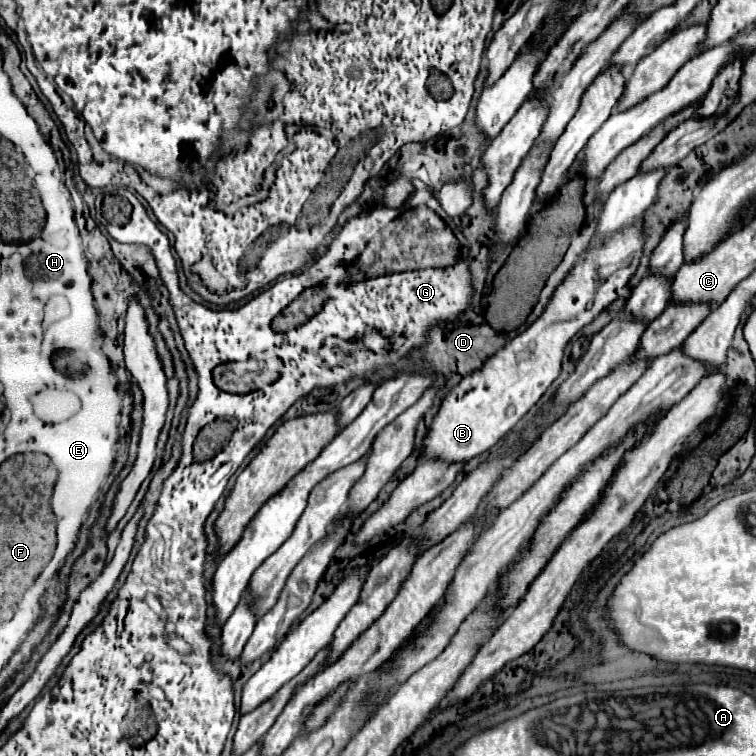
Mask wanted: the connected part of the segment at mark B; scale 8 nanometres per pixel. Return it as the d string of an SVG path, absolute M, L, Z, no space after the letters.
M637 220L633 228L621 230L605 246L583 252L575 268L555 290L545 312L523 334L509 340L495 356L491 356L481 370L475 370L451 388L427 430L423 458L439 454L449 462L471 460L491 450L537 404L561 372L561 358L567 342L583 326L591 324L635 274L643 248L641 226L641 220Z

